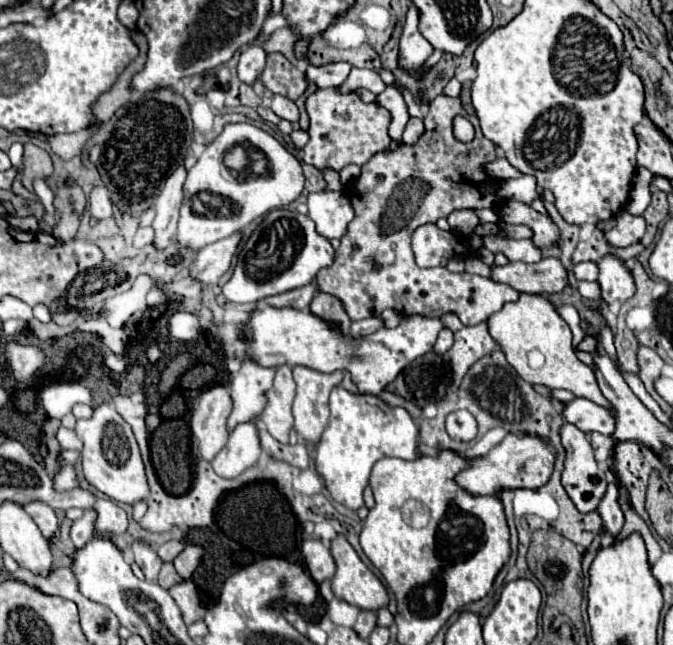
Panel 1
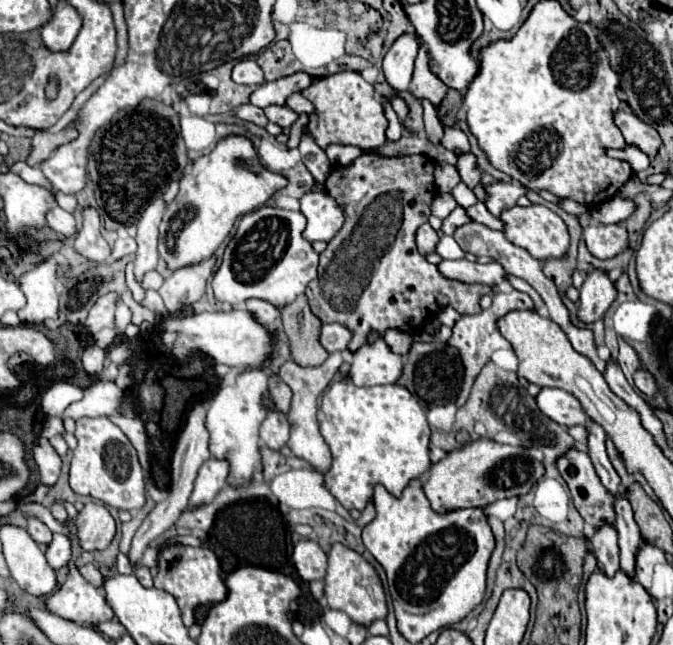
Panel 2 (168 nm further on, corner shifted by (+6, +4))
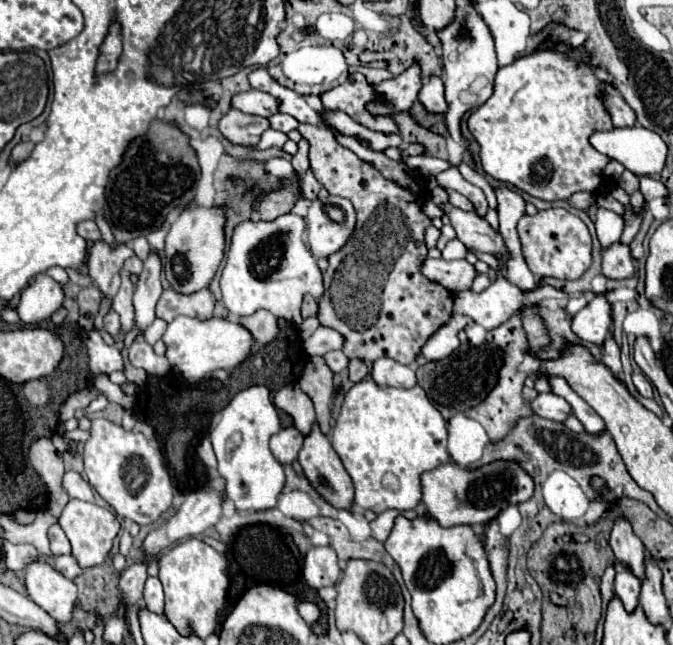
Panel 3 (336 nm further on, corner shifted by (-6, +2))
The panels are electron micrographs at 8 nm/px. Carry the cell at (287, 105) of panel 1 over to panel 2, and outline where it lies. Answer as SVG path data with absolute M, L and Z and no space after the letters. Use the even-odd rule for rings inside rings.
M270 105L264 109L264 113L272 123L276 123L280 127L290 127L298 119L298 113L286 105Z

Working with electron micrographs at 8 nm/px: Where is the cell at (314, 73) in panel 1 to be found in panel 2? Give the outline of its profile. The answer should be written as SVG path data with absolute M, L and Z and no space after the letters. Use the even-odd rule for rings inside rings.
M300 71L300 73L292 73L292 75L276 79L276 81L270 81L270 83L262 83L250 95L250 103L256 107L262 107L262 109L268 105L284 105L286 97L290 93L302 91L302 89L310 87L314 81L316 81L314 77Z

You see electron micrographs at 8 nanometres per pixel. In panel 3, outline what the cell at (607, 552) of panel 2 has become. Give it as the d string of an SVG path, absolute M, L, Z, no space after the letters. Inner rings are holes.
M622 569L616 573L616 597L622 601L624 609L628 613L634 613L638 607L638 597L640 597L640 581L636 581L636 577L632 577L632 573L628 573L628 569Z

